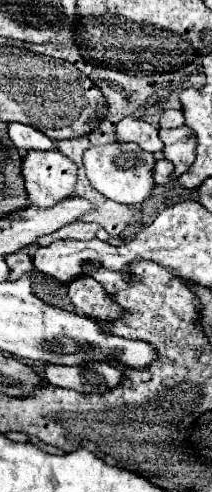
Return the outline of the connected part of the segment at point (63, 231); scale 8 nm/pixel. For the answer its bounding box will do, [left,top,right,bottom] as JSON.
[38,222,100,246]

